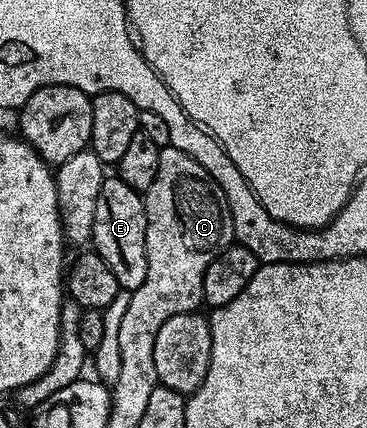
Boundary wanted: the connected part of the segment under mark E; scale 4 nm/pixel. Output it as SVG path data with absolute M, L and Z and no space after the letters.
M106 175L103 182L103 190L99 190L99 202L95 206L95 226L93 227L92 247L103 258L112 274L118 279L121 290L133 293L136 288L143 286L147 278L147 214L145 213L145 201L142 193L135 191L127 182L121 180L120 175Z

